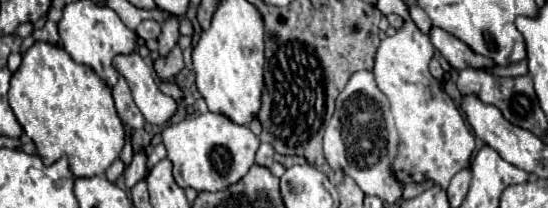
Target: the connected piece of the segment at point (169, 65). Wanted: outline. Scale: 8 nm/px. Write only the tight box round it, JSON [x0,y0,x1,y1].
[155,44,183,81]

